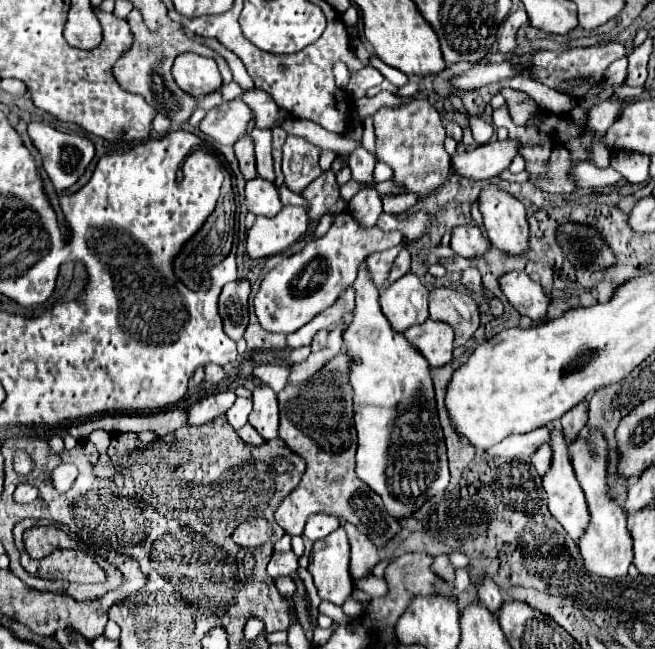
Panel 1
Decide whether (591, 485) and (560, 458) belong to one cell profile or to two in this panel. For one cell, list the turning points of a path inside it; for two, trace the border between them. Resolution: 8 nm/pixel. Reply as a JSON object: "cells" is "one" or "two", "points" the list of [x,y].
{"cells":"two","points":[[567,442],[572,467],[578,478],[578,483],[580,483],[580,487],[584,491],[586,505],[590,512],[589,525]]}

